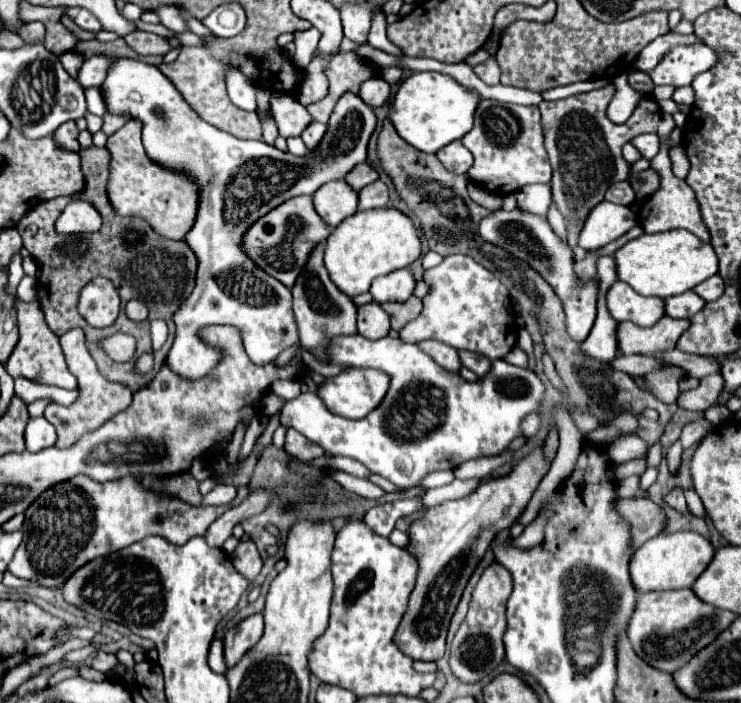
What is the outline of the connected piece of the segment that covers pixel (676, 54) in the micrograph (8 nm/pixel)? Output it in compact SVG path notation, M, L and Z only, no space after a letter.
M683 46L681 50L673 50L661 60L657 70L651 70L649 76L657 86L689 86L693 78L701 72L711 70L719 60L719 54L709 46Z

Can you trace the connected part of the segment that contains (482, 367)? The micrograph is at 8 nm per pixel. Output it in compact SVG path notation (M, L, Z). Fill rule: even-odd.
M461 350L461 352L459 352L459 358L461 358L461 364L467 366L469 370L473 370L477 376L487 374L487 370L489 370L489 366L491 366L489 358L485 358L485 356L481 356L481 354L475 354L475 352Z

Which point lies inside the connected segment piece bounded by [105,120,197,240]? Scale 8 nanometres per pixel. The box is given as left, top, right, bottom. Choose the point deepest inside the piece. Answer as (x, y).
(137, 188)

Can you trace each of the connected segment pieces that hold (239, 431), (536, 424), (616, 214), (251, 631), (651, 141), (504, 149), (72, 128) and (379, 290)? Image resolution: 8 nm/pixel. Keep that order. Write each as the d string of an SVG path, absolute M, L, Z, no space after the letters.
M241 422L241 424L235 428L233 438L231 438L231 444L227 446L227 452L225 452L227 462L235 462L235 460L239 458L239 450L241 450L241 444L243 444L245 430L247 430L247 424L245 424L245 422Z
M531 413L521 423L521 430L524 436L532 437L538 433L541 427L541 419L538 414Z
M603 200L595 208L591 208L579 236L579 246L585 250L601 248L629 232L635 224L637 216L631 212L631 208Z
M263 614L249 616L241 624L233 626L223 638L227 668L233 668L241 660L241 656L245 656L245 652L257 644L261 634L263 634Z
M639 134L631 140L631 144L639 150L639 154L647 160L657 156L659 152L659 136L657 134Z
M481 100L475 110L475 124L471 132L465 134L465 138L461 138L461 142L475 158L467 174L477 186L493 194L503 196L527 184L551 182L553 170L543 144L541 114L537 106Z
M65 122L65 126L59 126L57 130L57 146L61 150L69 150L69 152L79 152L79 142L77 142L77 126L75 122Z
M401 268L373 280L369 292L375 302L383 304L383 302L405 302L411 296L413 288L415 288L413 274L407 268Z

